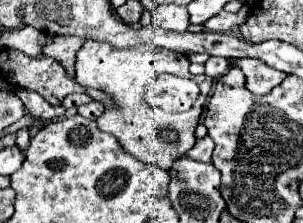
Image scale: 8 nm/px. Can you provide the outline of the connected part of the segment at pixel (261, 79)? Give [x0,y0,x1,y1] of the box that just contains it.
[230,58,286,94]

